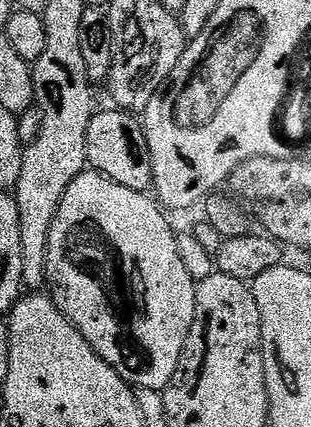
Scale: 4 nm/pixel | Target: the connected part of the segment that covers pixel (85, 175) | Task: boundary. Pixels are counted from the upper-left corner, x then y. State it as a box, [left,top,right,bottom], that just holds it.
[47,171,196,390]

